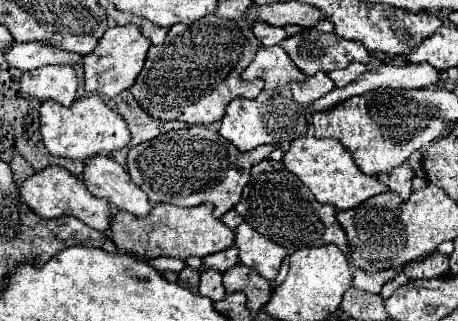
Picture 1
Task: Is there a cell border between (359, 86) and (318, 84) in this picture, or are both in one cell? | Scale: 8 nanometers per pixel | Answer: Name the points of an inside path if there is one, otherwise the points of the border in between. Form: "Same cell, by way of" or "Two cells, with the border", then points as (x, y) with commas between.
Two cells, with the border (306, 106), (309, 106), (311, 103), (314, 103), (317, 99), (324, 97), (325, 95), (327, 95), (327, 93), (330, 93), (335, 88)

